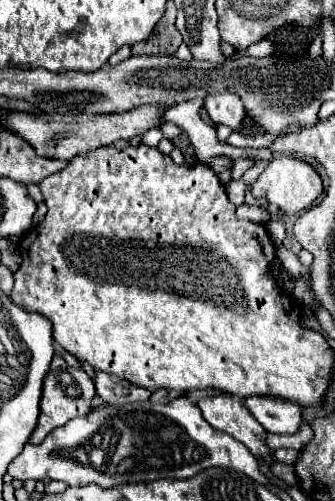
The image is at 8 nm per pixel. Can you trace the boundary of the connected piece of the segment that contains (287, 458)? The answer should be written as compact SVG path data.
M281 448L281 450L275 450L275 458L279 462L283 462L283 464L293 466L297 462L297 458L299 458L299 452L293 450L293 448Z

